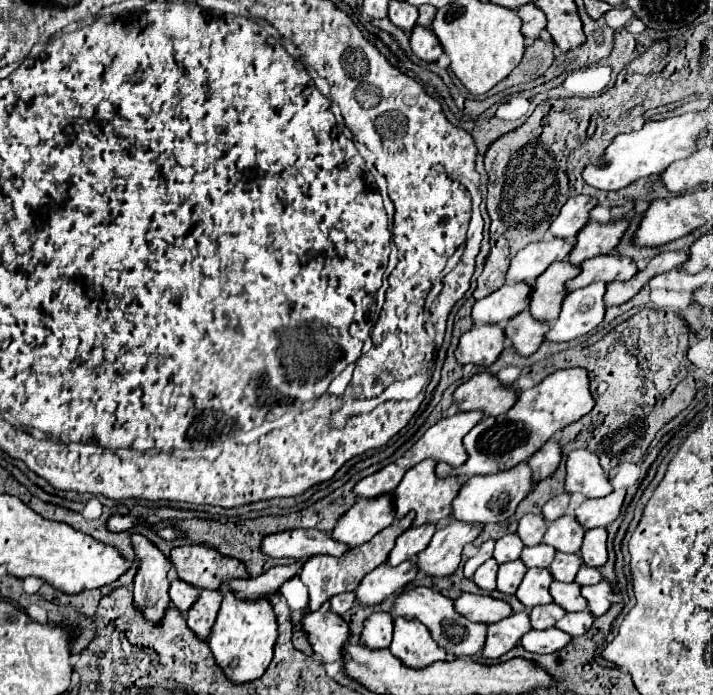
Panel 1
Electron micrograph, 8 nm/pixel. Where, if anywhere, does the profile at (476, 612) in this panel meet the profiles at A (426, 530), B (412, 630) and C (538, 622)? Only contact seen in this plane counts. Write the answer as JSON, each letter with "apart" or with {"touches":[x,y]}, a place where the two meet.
{"A":"apart","B":"apart","C":"apart"}

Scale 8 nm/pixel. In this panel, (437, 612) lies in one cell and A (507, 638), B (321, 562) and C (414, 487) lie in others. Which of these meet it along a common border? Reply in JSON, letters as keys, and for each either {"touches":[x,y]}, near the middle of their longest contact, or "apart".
{"A":{"touches":[484,640]},"B":"apart","C":"apart"}

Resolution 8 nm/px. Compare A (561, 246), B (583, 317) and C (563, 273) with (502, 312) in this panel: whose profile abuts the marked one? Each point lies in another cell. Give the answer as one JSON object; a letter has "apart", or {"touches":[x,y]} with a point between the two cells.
{"A":{"touches":[519,281]},"B":"apart","C":{"touches":[529,297]}}

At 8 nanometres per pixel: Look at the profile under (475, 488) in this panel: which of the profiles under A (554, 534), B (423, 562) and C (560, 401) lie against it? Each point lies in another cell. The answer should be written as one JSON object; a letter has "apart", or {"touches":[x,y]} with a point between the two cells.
{"A":"apart","B":{"touches":[467,522]},"C":{"touches":[494,473]}}

